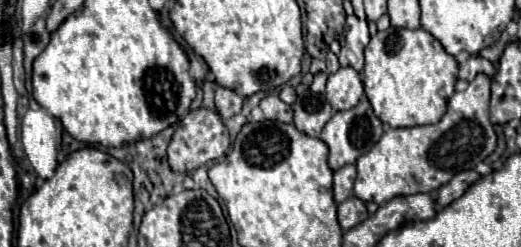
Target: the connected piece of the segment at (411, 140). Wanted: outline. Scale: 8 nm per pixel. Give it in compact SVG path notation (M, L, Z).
M478 74L464 92L454 92L448 102L448 110L438 124L432 126L414 126L414 128L390 128L382 134L378 144L362 154L356 160L356 182L354 196L364 202L384 204L396 196L410 196L418 192L434 192L442 184L450 182L450 178L462 170L472 170L478 162L486 160L496 148L496 134L488 118L488 100L490 100L490 78Z

